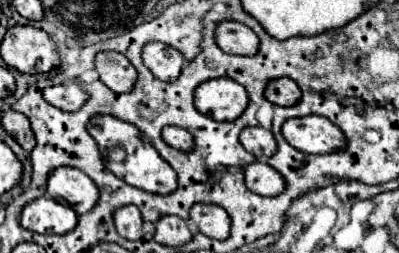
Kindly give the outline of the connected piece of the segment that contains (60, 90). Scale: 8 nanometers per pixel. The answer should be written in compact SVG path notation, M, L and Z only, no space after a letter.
M74 82L48 86L48 88L42 90L42 96L44 96L44 100L48 104L52 104L52 106L56 106L60 110L66 110L66 112L78 110L88 100L88 94Z

